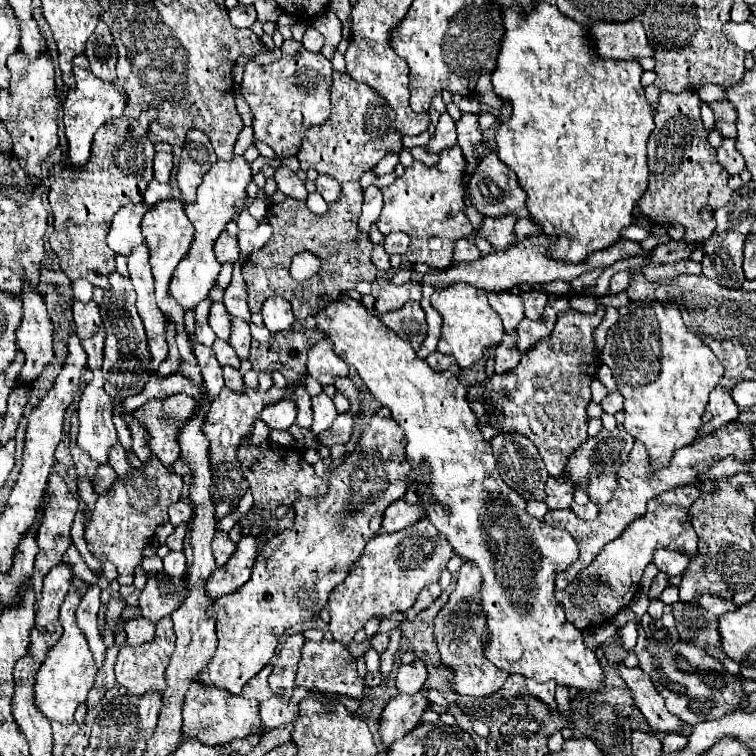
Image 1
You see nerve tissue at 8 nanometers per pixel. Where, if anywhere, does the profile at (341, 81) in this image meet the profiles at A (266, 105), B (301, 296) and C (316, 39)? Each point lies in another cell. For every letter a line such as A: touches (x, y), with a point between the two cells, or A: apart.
A: touches (325, 120)
B: touches (349, 180)
C: apart

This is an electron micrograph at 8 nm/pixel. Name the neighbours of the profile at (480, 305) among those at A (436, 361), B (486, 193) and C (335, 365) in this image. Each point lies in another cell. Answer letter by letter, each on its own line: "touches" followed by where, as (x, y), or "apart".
A: touches (450, 356)
B: apart
C: apart

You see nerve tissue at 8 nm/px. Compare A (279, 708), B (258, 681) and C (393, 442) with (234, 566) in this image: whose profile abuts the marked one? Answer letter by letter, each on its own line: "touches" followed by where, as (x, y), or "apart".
A: apart
B: apart
C: touches (246, 581)

